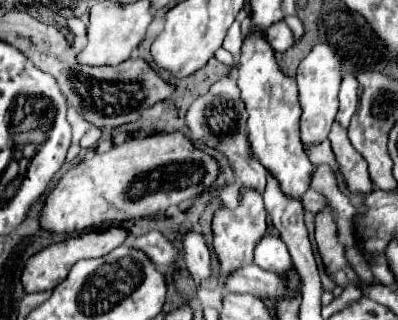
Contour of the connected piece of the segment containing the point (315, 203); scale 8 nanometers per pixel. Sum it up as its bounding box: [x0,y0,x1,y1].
[300,189,322,213]

